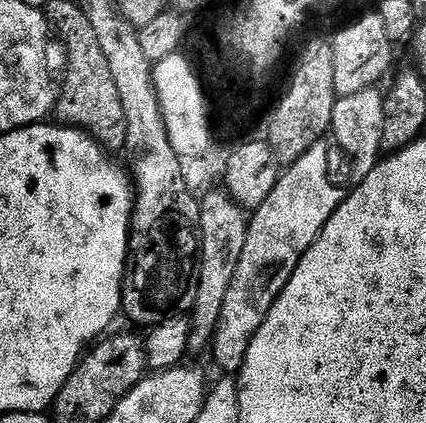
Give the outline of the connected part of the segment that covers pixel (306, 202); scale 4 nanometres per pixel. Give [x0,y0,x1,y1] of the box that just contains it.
[209,140,344,375]

